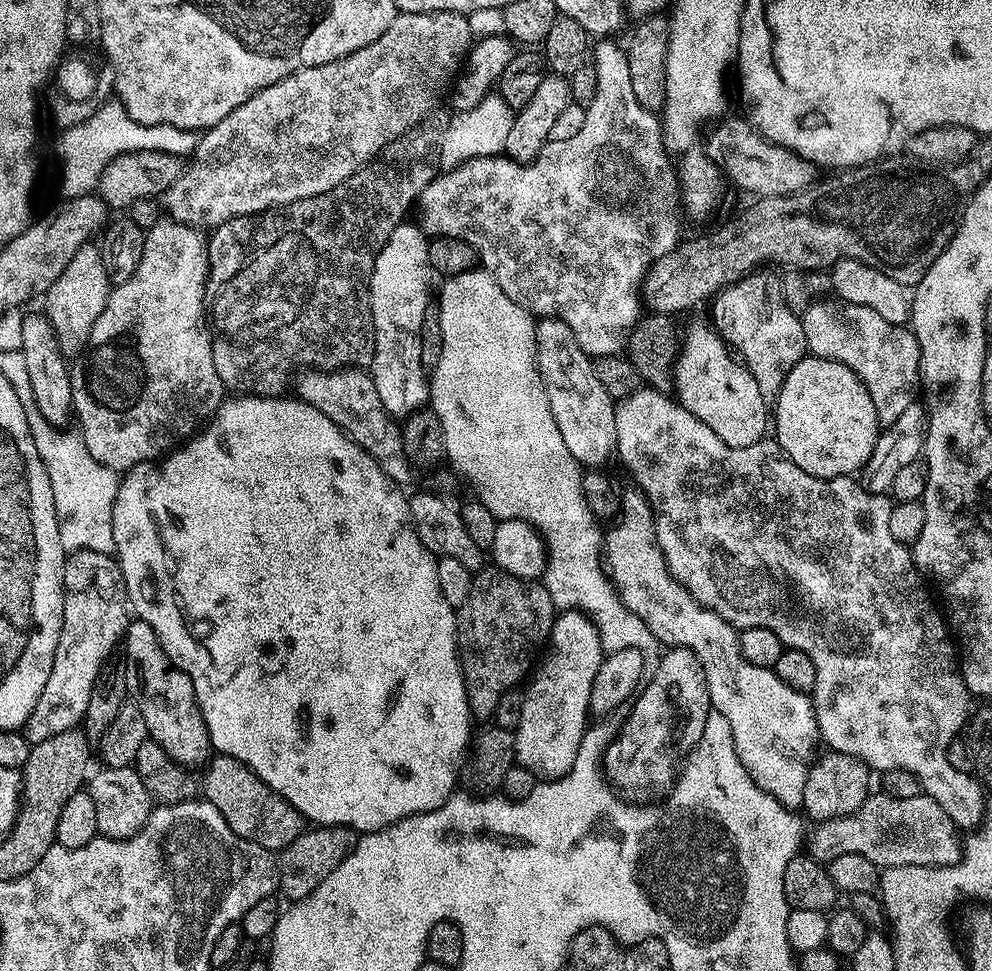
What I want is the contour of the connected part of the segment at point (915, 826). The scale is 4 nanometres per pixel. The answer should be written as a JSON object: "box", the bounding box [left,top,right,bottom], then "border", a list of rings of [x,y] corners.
{"box":[806,794,965,870],"border":[[[923,794],[914,798],[879,795],[869,795],[853,815],[817,823],[812,837],[806,840],[807,855],[813,860],[827,862],[838,858],[838,854],[862,854],[881,870],[910,866],[952,868],[961,863],[965,852],[961,829],[957,828],[950,814],[938,806],[934,797]]]}

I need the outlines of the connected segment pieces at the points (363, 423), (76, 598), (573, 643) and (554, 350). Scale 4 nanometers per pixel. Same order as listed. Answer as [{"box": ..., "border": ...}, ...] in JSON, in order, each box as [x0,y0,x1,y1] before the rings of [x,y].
[{"box":[299,369,414,486],"border":[[[345,369],[317,372],[312,370],[301,375],[299,380],[299,399],[322,410],[326,418],[330,418],[338,425],[354,443],[362,446],[362,450],[370,454],[374,462],[378,462],[380,469],[392,479],[393,484],[408,486],[412,480],[414,468],[404,452],[401,425],[394,422],[393,417],[389,416],[382,406],[382,398],[378,398],[378,390],[374,390],[374,382],[367,371]]]},{"box":[22,551,130,744],"border":[[[90,551],[71,553],[64,561],[64,617],[62,630],[58,634],[58,650],[54,650],[54,666],[50,666],[50,678],[46,678],[46,686],[42,694],[38,694],[38,704],[22,729],[29,744],[46,742],[46,738],[62,734],[62,730],[75,728],[83,721],[94,678],[98,678],[98,670],[104,661],[117,651],[129,623],[130,605],[126,599],[120,566],[115,559]]]},{"box":[514,610,606,778],"border":[[[564,610],[557,615],[552,623],[552,635],[547,648],[548,657],[541,662],[540,669],[538,664],[531,673],[527,681],[528,689],[522,692],[521,718],[514,729],[516,763],[533,772],[537,778],[565,776],[574,766],[574,758],[578,758],[578,746],[586,739],[584,727],[590,717],[590,692],[594,686],[594,676],[598,674],[606,655],[591,616],[575,610]]]},{"box":[533,317,616,466],"border":[[[556,317],[539,319],[533,329],[534,366],[546,387],[547,401],[558,422],[566,450],[582,466],[604,466],[616,450],[616,401],[598,378],[595,363],[578,345],[574,332]]]}]

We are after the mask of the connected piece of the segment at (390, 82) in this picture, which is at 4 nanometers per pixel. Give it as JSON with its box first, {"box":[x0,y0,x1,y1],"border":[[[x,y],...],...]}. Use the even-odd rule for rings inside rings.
{"box":[162,12,474,230],"border":[[[400,12],[394,22],[370,46],[362,46],[351,52],[349,56],[338,58],[334,62],[326,62],[322,66],[310,66],[274,82],[274,86],[266,86],[258,94],[254,94],[238,110],[226,114],[222,122],[218,122],[213,128],[207,129],[201,135],[195,152],[187,161],[186,167],[180,173],[179,178],[164,191],[162,208],[171,219],[181,225],[188,225],[195,230],[215,230],[218,225],[230,222],[239,216],[255,217],[261,212],[267,212],[269,208],[279,208],[290,202],[298,202],[302,198],[314,198],[318,194],[326,194],[326,190],[334,190],[338,182],[346,182],[350,174],[354,174],[370,160],[377,159],[384,147],[390,142],[397,140],[402,134],[406,134],[415,124],[421,124],[429,119],[440,100],[440,95],[445,95],[446,89],[455,81],[466,57],[474,43],[472,36],[472,24],[467,15],[462,12]]]}

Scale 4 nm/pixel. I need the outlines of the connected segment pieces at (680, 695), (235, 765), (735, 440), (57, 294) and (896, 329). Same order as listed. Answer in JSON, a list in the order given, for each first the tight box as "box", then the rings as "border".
[{"box":[602,647,713,802],"border":[[[669,647],[665,652],[668,653],[661,658],[660,665],[653,672],[651,669],[650,679],[643,685],[642,691],[631,701],[627,709],[628,717],[620,728],[620,736],[614,737],[612,745],[609,748],[607,745],[602,752],[602,772],[607,783],[613,789],[621,788],[628,796],[637,796],[636,800],[640,802],[656,802],[659,801],[656,800],[659,796],[661,798],[668,796],[684,761],[688,759],[688,755],[695,750],[696,744],[702,738],[708,713],[713,711],[706,686],[706,674],[695,654],[685,648],[673,647]]]},{"box":[200,754,306,852],"border":[[[218,754],[209,759],[205,770],[204,778],[202,776],[200,780],[200,790],[203,799],[210,801],[215,806],[215,809],[226,820],[227,825],[234,830],[236,836],[246,838],[247,841],[253,841],[268,851],[282,852],[294,843],[300,835],[303,835],[306,822],[301,813],[294,810],[276,792],[272,792],[244,763],[238,762],[237,759],[229,756]]]},{"box":[674,331,770,448],"border":[[[715,331],[692,332],[682,344],[682,351],[676,357],[674,388],[680,405],[694,418],[706,422],[726,446],[745,448],[765,439],[770,428],[770,404],[758,391],[758,382],[748,369],[730,351],[727,344]]]},{"box":[43,242,110,357],"border":[[[92,242],[84,244],[82,250],[78,250],[78,254],[70,258],[66,270],[58,274],[58,278],[43,297],[43,315],[48,317],[58,346],[65,357],[79,357],[82,350],[87,348],[90,330],[94,330],[94,322],[98,322],[98,314],[102,314],[106,306],[109,291],[110,285],[106,278],[106,268],[102,266],[99,247]]]},{"box":[801,298,921,425],"border":[[[839,298],[831,299],[820,302],[819,300],[813,301],[807,310],[801,313],[808,352],[813,356],[842,362],[848,369],[854,370],[870,394],[881,425],[890,425],[903,411],[908,410],[912,403],[915,403],[918,394],[921,350],[917,338],[905,325],[888,322],[886,318],[882,318],[876,310],[871,310],[870,307],[843,301]]]}]

